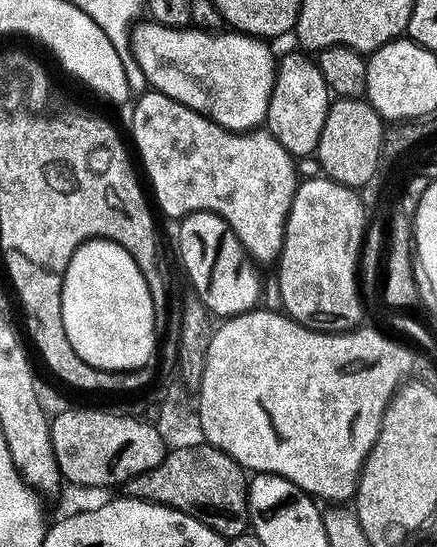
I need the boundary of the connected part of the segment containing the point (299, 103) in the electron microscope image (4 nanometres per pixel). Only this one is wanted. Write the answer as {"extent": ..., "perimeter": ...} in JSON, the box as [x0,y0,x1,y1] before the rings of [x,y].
{"extent":[266,51,332,157],"perimeter":[[[295,51],[283,59],[280,58],[277,63],[276,77],[268,103],[266,128],[284,149],[293,156],[300,157],[311,155],[315,151],[332,96],[319,63],[311,55]]]}

